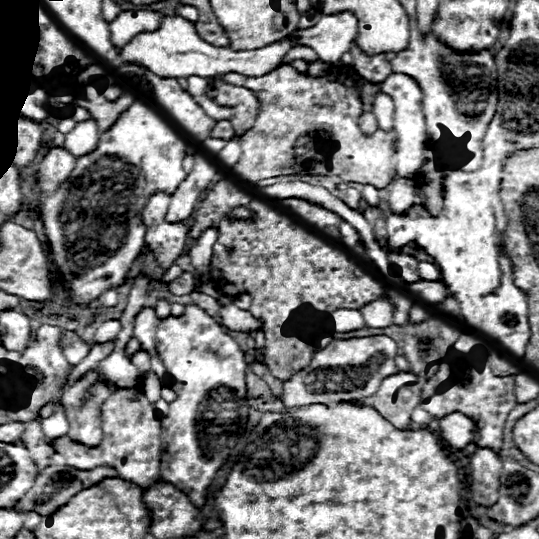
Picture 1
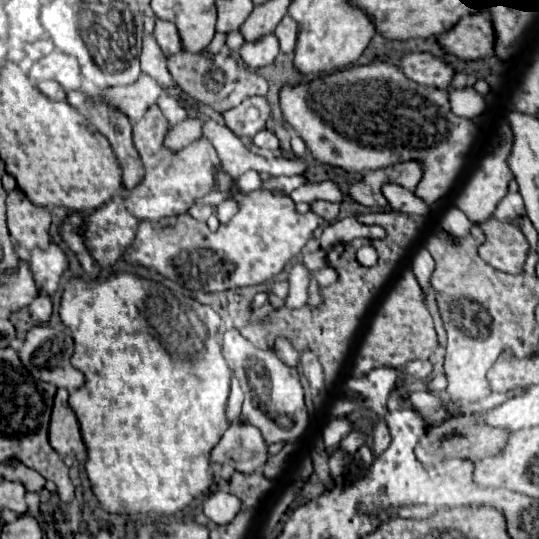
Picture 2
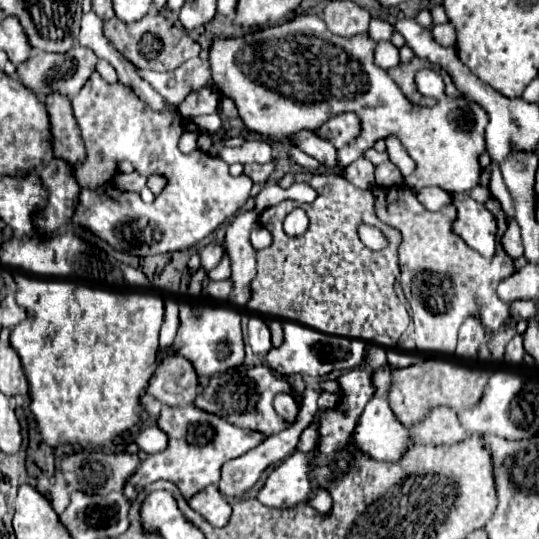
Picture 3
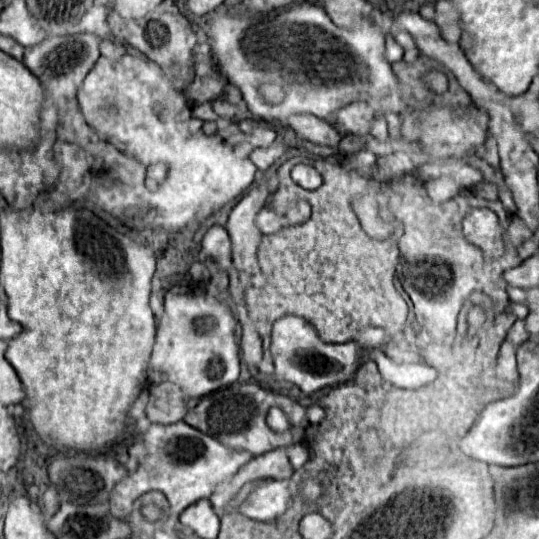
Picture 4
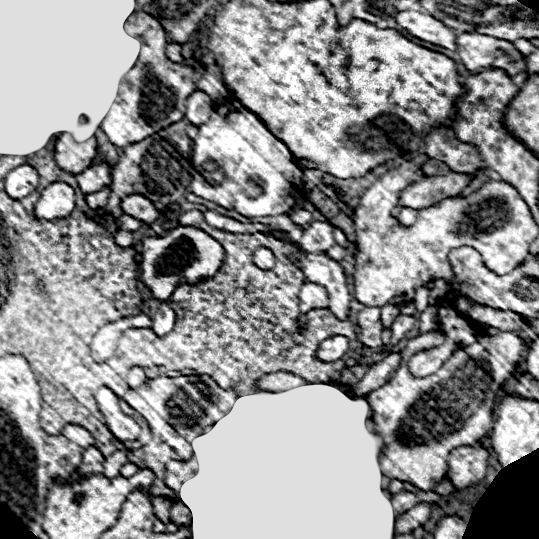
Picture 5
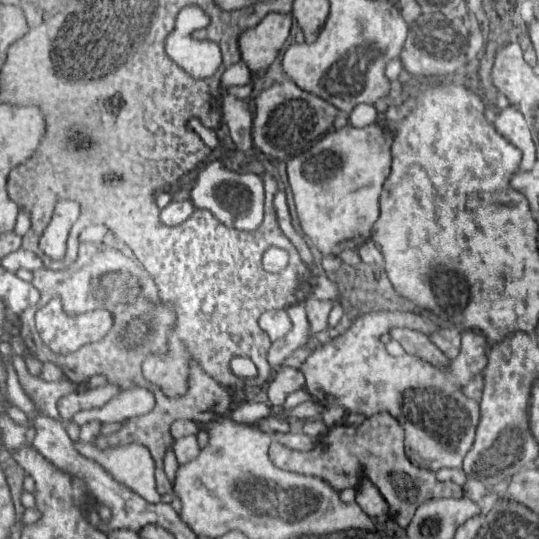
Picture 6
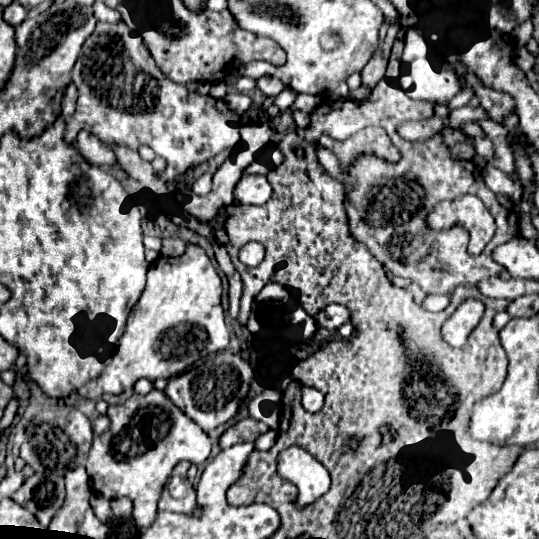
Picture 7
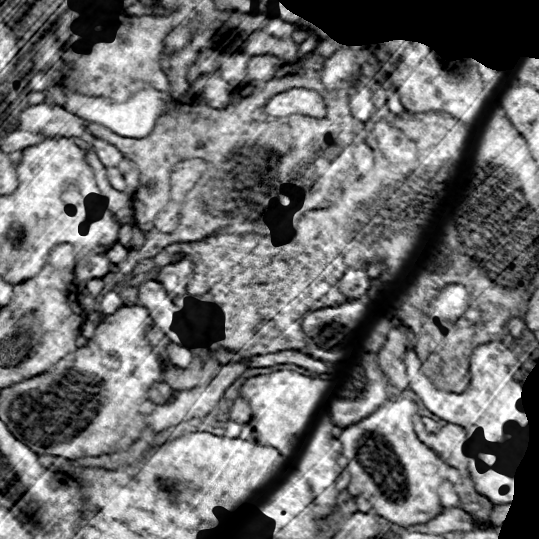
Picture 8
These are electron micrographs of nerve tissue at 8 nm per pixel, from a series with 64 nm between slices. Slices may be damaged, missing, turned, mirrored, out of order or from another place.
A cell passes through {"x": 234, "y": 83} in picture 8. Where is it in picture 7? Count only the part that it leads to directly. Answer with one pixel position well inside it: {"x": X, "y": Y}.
{"x": 485, "y": 146}

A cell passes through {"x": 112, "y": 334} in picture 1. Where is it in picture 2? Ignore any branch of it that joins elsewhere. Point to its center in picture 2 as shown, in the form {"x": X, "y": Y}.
{"x": 267, "y": 139}

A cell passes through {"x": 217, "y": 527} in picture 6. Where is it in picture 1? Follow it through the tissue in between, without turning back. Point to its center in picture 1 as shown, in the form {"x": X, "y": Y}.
{"x": 94, "y": 219}

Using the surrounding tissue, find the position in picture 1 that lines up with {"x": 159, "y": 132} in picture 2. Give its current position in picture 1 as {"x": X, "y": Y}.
{"x": 77, "y": 438}

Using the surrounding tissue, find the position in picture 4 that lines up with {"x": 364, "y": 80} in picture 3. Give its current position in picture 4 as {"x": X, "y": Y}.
{"x": 368, "y": 74}

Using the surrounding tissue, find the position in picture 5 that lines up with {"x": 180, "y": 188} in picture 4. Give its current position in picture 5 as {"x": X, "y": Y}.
{"x": 385, "y": 232}

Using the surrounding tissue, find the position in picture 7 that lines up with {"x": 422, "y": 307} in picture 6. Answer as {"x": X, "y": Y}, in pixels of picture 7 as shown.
{"x": 112, "y": 185}

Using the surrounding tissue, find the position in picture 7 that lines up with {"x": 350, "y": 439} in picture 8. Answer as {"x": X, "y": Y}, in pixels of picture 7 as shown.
{"x": 156, "y": 400}

